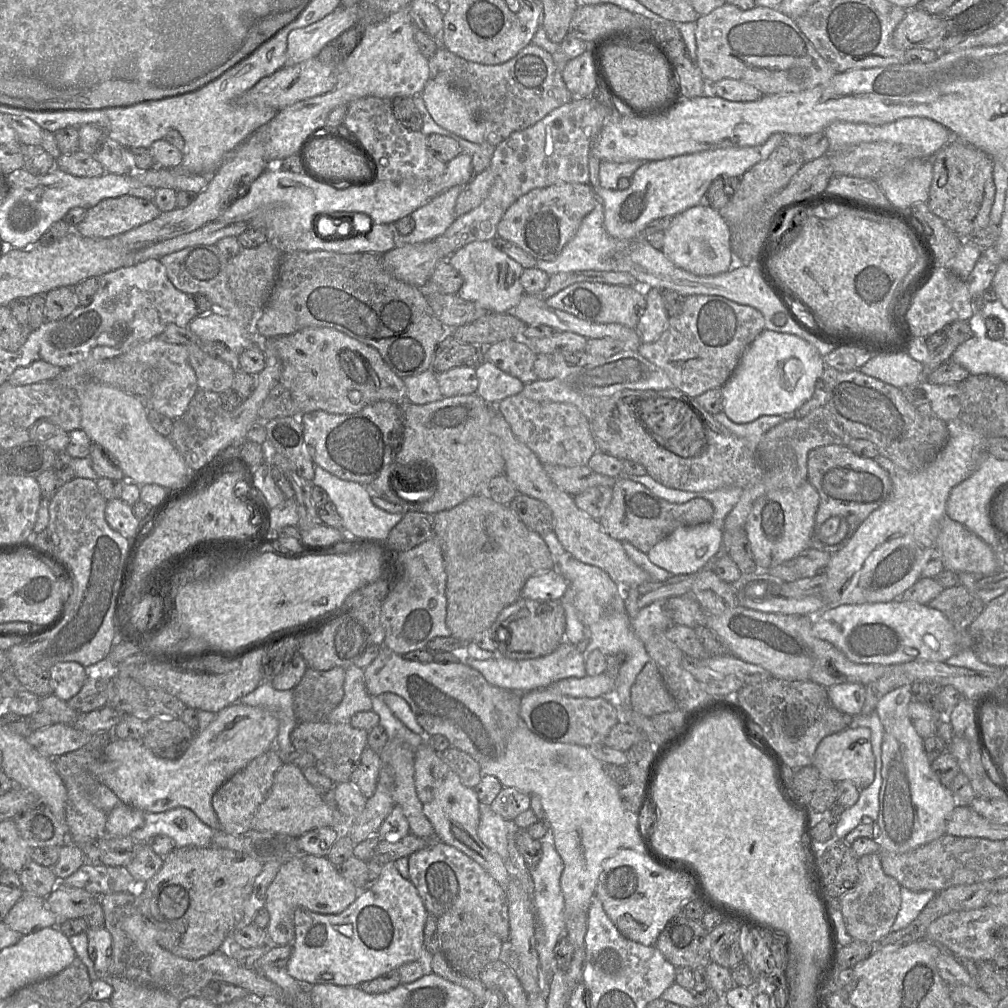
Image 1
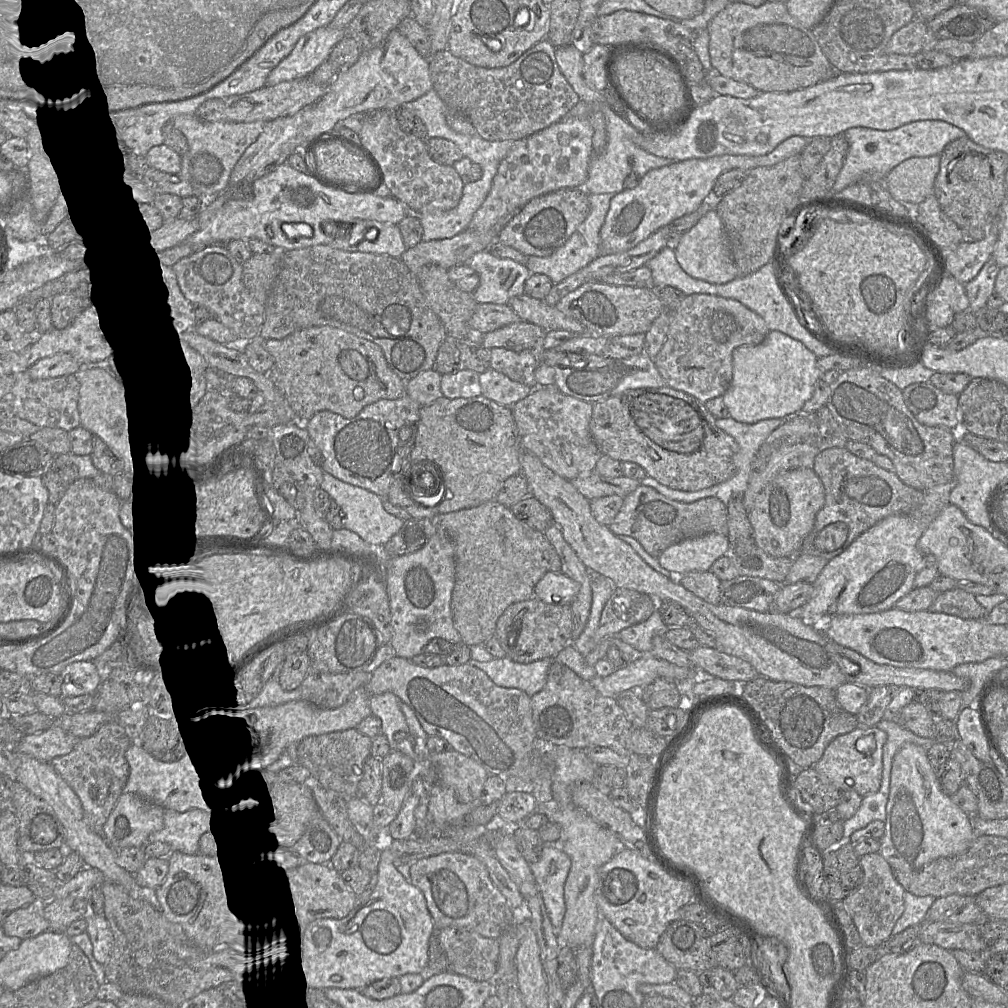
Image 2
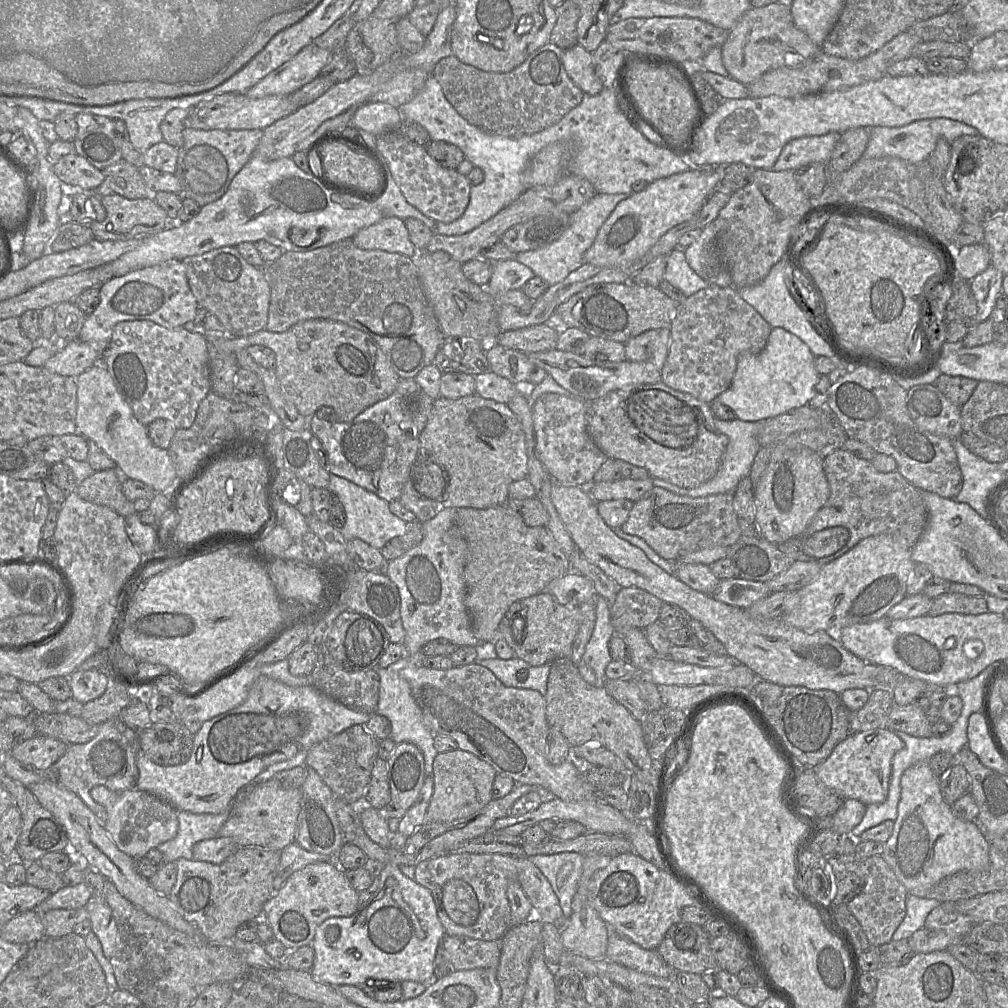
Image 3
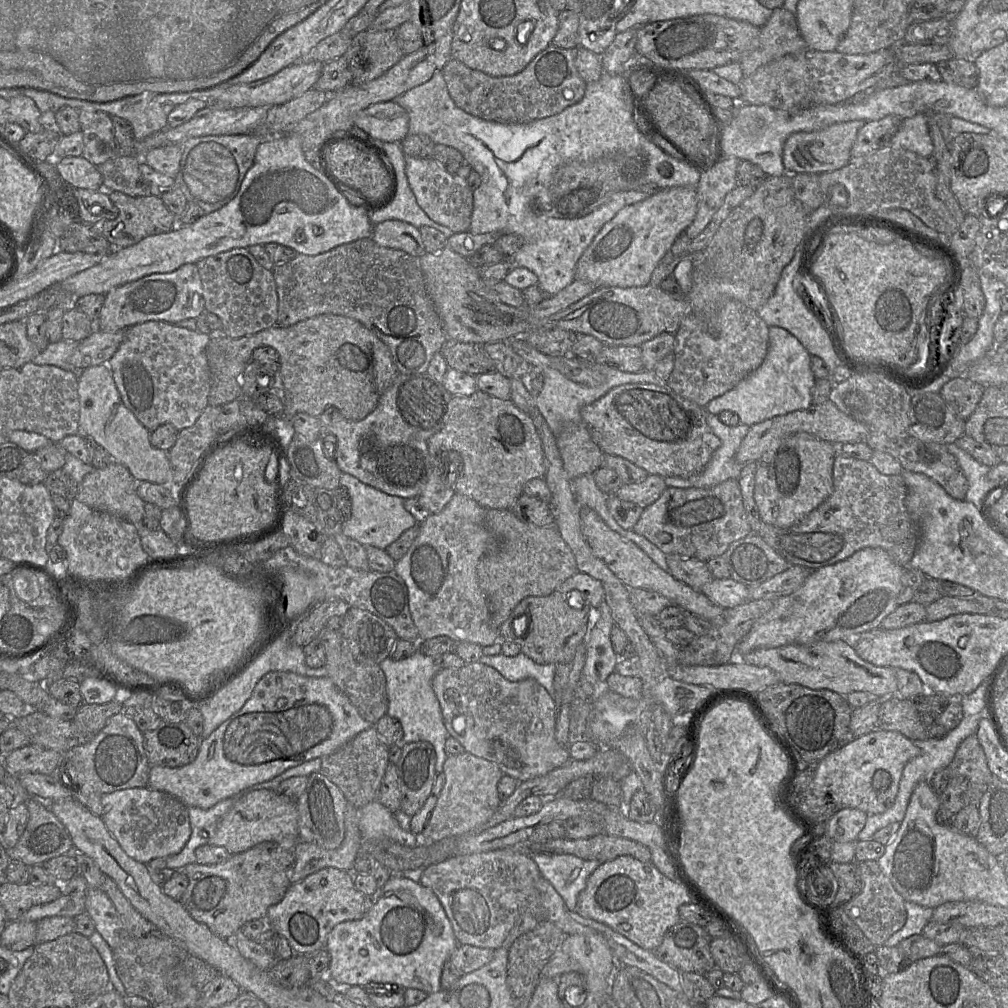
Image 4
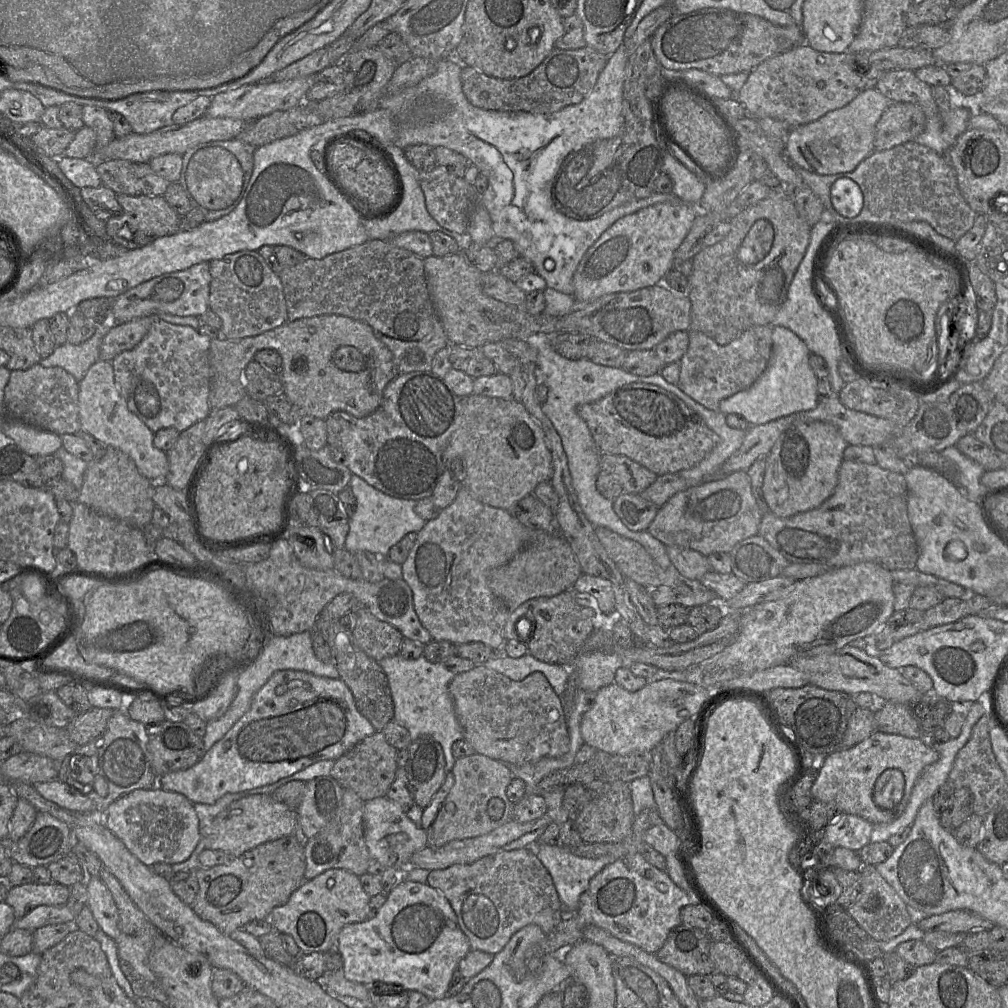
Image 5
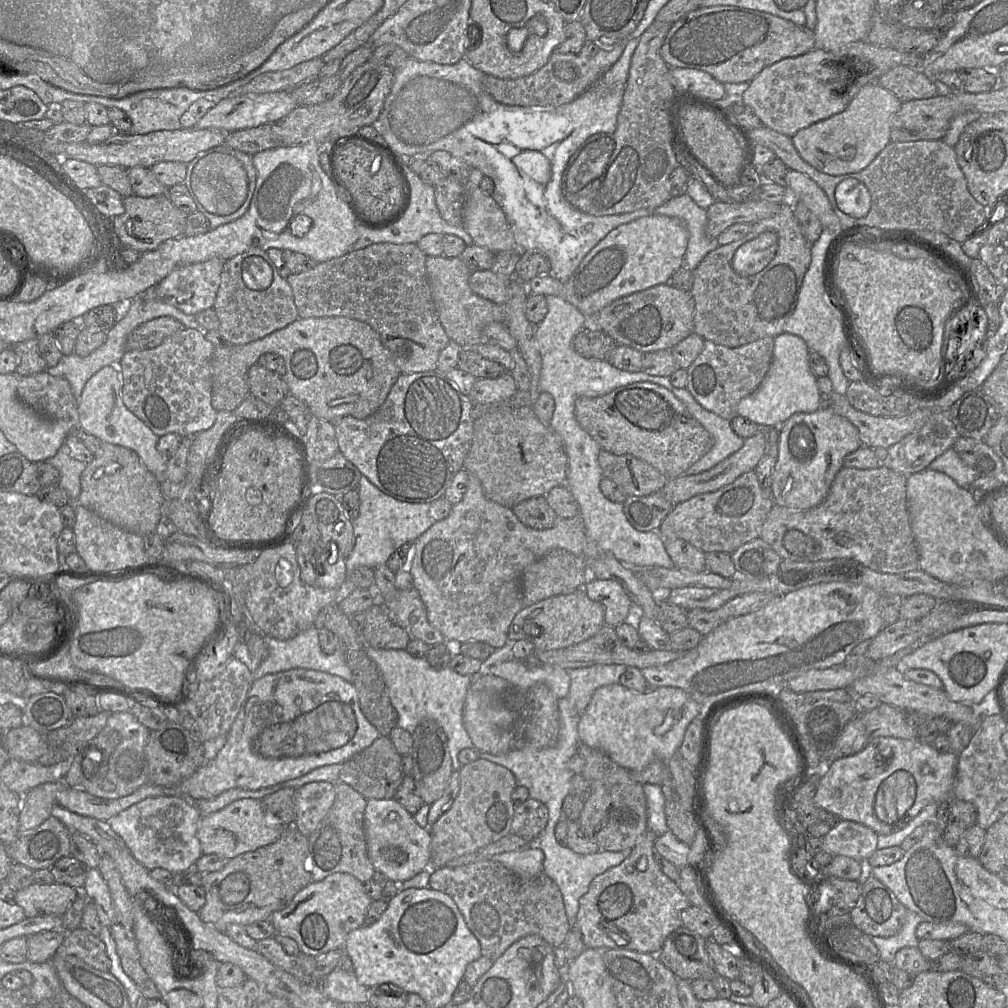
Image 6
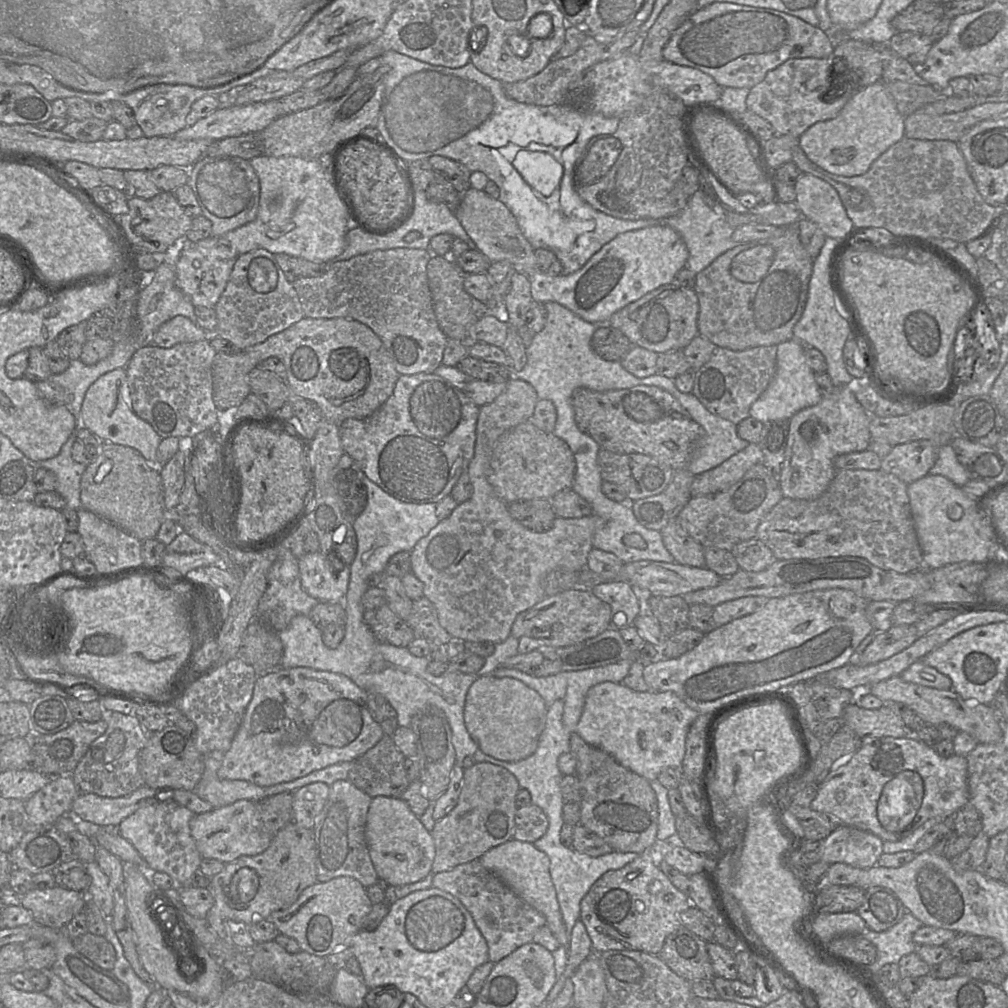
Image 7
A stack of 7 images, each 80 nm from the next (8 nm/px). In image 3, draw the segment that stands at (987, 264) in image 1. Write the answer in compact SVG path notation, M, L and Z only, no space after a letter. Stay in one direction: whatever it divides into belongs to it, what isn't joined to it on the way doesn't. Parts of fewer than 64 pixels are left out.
M989 265L969 282L970 290L977 303L976 322L983 322L994 314L996 298L1002 293L1003 277L999 270Z

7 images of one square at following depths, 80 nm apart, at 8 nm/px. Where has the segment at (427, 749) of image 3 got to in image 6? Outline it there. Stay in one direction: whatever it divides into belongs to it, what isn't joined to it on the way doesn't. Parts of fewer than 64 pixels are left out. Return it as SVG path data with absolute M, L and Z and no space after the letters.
M365 645L365 650L383 675L391 703L398 713L397 725L413 734L422 719L435 720L447 736L453 771L459 771L462 765L458 753L474 747L463 724L464 702L473 677L460 675L449 667L437 670L425 657L413 657L405 649L377 649Z

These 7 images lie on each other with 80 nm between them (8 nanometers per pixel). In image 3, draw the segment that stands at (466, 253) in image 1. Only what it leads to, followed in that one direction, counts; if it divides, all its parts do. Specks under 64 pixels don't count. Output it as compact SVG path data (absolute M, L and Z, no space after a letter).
M517 260L491 262L491 266L492 275L485 288L495 297L509 290L523 289L526 282L535 276L528 266Z

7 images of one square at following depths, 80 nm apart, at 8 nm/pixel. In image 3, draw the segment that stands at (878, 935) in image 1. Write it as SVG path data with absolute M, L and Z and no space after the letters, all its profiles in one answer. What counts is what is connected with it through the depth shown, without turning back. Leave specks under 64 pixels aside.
M881 855L861 860L861 869L864 874L864 886L846 905L862 927L870 945L877 948L892 940L892 935L903 921L908 891Z

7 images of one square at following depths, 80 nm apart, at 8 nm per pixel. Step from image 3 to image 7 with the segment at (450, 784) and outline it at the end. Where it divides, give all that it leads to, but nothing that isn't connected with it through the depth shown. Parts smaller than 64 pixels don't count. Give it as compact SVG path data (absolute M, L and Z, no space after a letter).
M478 762L464 770L463 788L455 808L431 831L435 843L432 873L449 871L479 859L490 849L514 839L516 796L520 790L516 777L507 769Z

